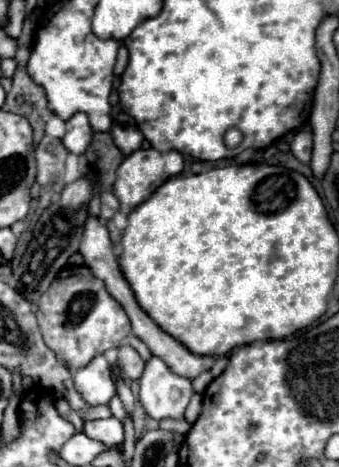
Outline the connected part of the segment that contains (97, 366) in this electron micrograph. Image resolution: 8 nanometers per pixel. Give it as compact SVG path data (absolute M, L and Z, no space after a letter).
M99 354L87 366L73 370L73 386L87 404L109 404L115 394L115 384L109 376L109 362L105 356Z

